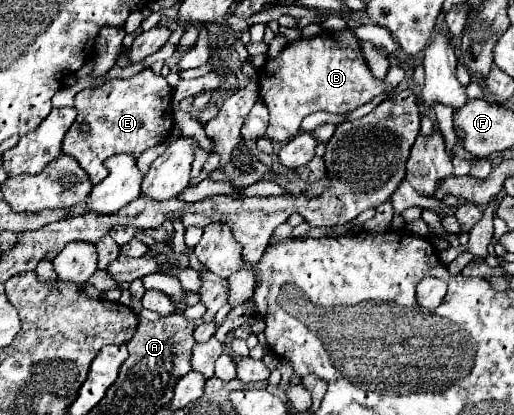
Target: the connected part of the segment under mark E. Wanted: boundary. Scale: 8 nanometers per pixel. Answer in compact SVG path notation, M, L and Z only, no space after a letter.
M151 68L143 70L141 74L129 78L129 80L105 80L103 84L95 88L85 88L75 96L75 108L77 108L77 120L69 128L65 140L63 140L63 152L73 156L81 168L89 174L91 182L97 184L107 176L105 160L119 154L119 152L129 152L135 158L155 146L161 144L169 138L175 120L173 120L173 106L171 106L171 88L163 76L155 76Z

